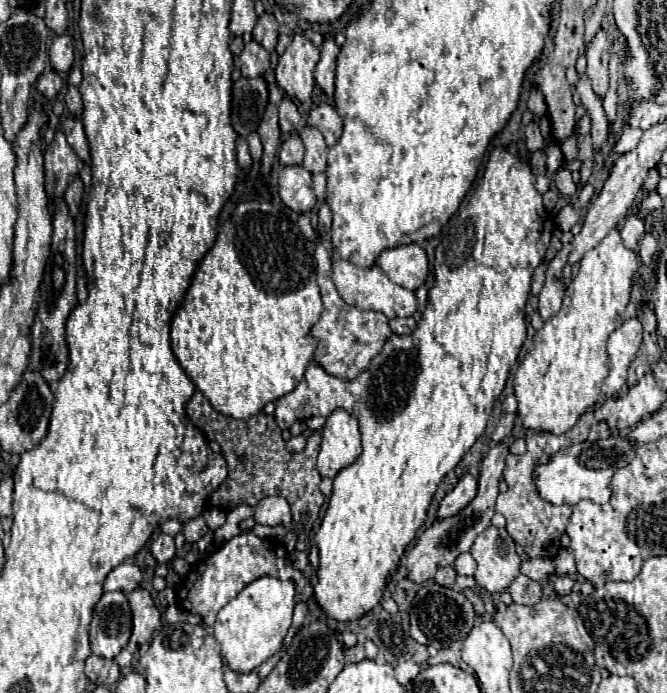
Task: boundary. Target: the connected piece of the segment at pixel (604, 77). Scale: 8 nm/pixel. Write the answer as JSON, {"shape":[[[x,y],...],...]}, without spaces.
{"shape":[[[599,30],[587,50],[587,76],[599,98],[605,98],[609,90],[609,44],[603,30]]]}

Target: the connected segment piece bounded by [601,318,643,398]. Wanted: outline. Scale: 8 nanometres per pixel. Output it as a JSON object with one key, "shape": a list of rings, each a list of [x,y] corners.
{"shape":[[[629,318],[627,322],[623,322],[621,328],[617,328],[611,334],[611,338],[607,342],[611,370],[601,386],[601,390],[607,398],[617,396],[621,392],[621,388],[625,386],[629,364],[641,346],[641,336],[643,336],[643,326],[641,326],[639,318]]]}

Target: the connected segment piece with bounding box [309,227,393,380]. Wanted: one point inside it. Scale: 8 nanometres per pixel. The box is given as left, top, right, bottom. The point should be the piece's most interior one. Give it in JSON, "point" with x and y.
{"point":[348,339]}

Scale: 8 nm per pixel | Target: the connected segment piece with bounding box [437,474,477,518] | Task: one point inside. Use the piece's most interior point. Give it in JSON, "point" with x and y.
{"point":[464,492]}

